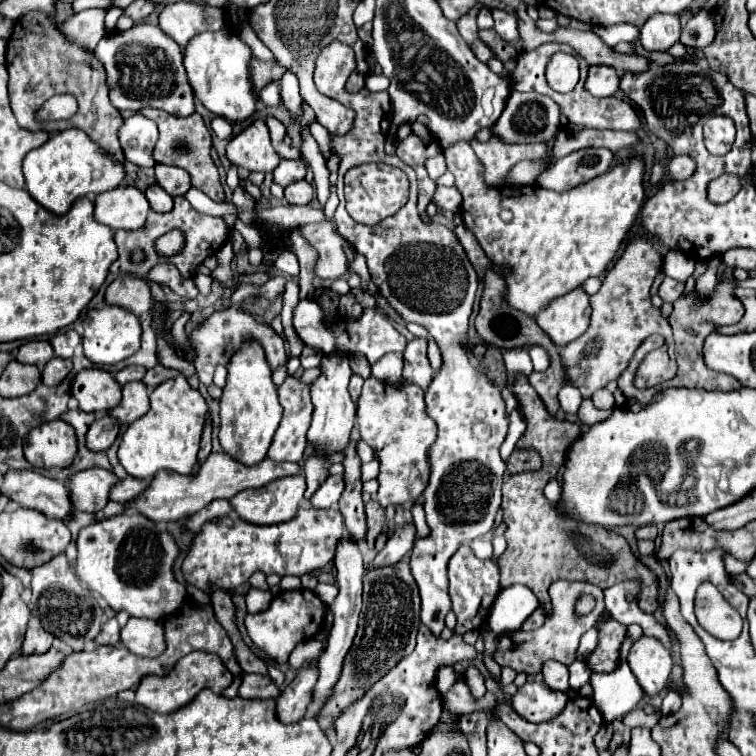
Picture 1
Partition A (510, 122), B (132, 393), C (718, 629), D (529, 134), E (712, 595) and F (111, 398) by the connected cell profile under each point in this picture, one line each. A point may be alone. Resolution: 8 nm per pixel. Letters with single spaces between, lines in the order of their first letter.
A D
B
C E
F

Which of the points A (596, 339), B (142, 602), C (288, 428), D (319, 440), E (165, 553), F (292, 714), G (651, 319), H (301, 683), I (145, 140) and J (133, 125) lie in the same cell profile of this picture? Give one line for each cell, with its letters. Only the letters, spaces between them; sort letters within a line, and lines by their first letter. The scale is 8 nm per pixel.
A G
B E
C
D
F H
I J

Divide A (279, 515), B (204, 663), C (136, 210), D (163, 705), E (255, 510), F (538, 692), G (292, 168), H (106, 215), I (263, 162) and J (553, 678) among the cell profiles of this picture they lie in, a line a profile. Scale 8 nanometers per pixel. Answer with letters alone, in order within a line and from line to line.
A E
B D
C H
F
G
I
J

